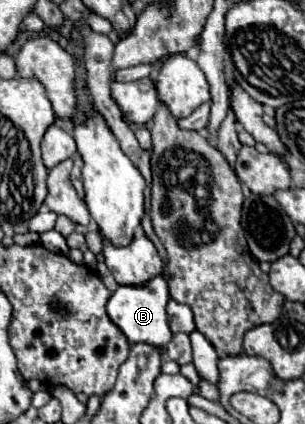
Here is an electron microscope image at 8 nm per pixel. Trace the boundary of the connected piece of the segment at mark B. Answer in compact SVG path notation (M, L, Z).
M155 275L143 285L119 285L111 299L107 301L107 313L111 321L125 333L129 343L151 343L165 351L165 345L173 337L165 311L167 301L169 301L167 281L163 275Z

